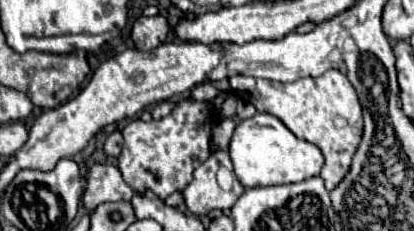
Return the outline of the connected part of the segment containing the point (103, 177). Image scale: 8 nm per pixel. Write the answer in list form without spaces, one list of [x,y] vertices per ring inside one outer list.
[[[93,164],[89,170],[83,204],[91,212],[101,202],[129,202],[133,196],[133,190],[125,184],[121,172],[117,166],[105,166],[105,164]]]

